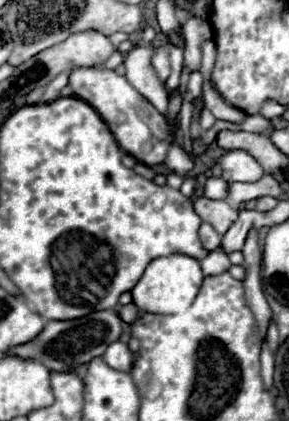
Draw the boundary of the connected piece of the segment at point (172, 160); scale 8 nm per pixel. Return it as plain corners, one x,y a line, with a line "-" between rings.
173,139
165,165
167,165
169,169
173,169
177,175
185,177
185,175
195,167
195,159
193,159
191,153
187,153
187,151

